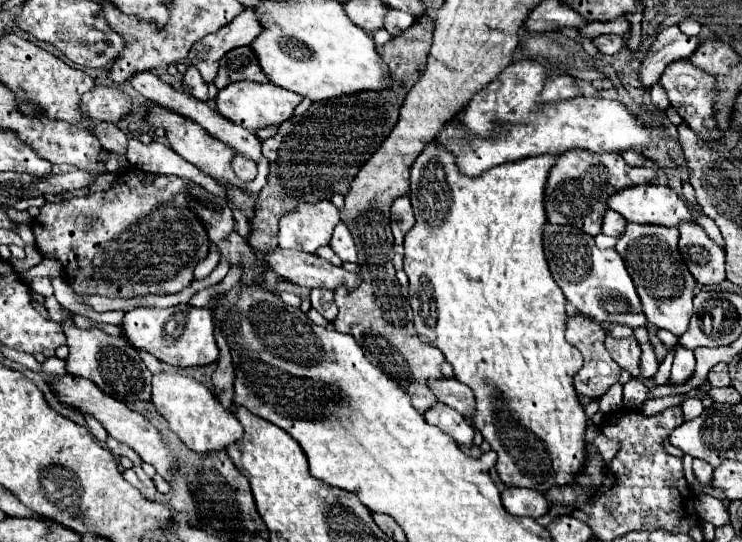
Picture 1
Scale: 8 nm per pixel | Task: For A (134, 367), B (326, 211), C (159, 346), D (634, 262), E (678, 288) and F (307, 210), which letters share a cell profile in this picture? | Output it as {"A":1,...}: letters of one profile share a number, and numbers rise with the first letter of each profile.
{"A":1,"B":2,"C":3,"D":4,"E":4,"F":2}

